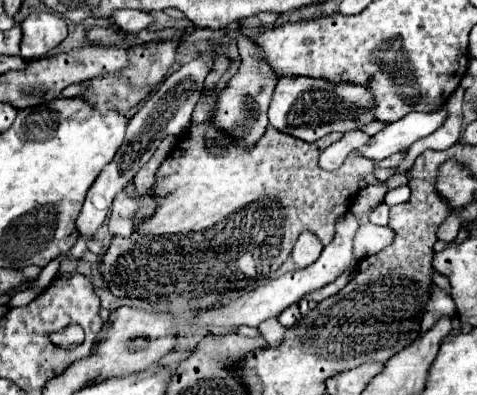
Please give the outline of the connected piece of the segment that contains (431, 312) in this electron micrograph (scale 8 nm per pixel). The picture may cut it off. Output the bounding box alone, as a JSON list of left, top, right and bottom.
[422,284,460,336]

